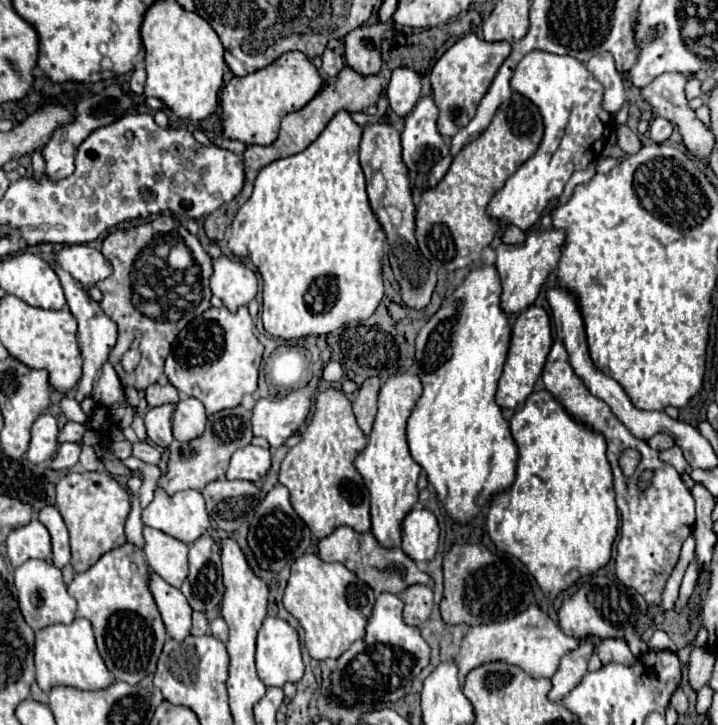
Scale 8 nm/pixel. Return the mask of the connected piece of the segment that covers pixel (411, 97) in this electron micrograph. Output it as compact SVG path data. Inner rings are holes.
M396 68L386 92L390 108L398 116L406 116L420 98L420 76L408 68Z

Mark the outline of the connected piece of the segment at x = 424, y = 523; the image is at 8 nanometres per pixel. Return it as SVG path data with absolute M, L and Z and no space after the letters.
M412 510L402 524L402 550L416 562L432 560L440 542L438 520L430 510Z

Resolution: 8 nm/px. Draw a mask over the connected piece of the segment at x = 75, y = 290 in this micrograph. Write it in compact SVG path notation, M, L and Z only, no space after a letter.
M52 264L52 266L56 270L56 274L60 276L60 282L62 282L62 288L64 288L68 306L70 306L70 312L78 320L78 344L80 344L80 352L82 352L82 358L84 358L84 374L82 374L82 378L78 382L74 398L76 398L76 402L82 402L82 400L86 400L86 398L92 396L92 388L94 388L94 382L98 378L98 372L100 372L102 364L108 360L110 350L116 344L116 324L104 314L104 310L100 308L100 304L90 298L86 286L82 286L78 280L74 280L58 264Z

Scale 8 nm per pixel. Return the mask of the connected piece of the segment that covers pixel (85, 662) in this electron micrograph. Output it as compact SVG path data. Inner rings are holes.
M76 618L72 624L52 624L36 632L36 682L44 692L54 686L72 686L78 690L102 690L114 684L112 672L106 668L96 642L92 626L86 618Z

